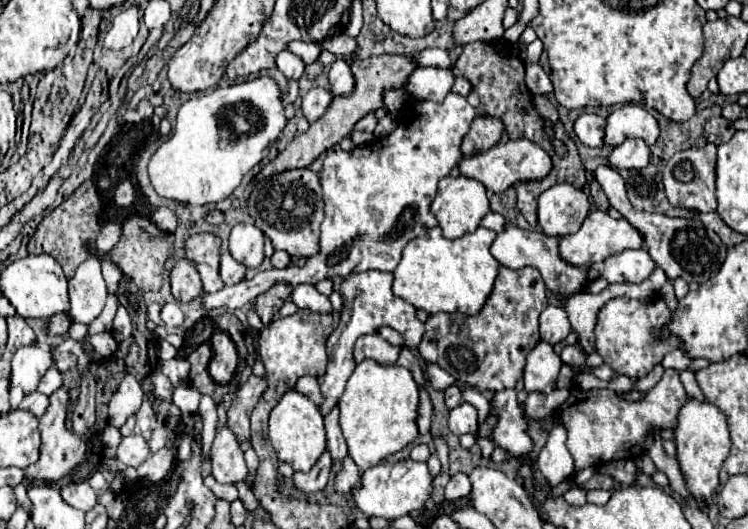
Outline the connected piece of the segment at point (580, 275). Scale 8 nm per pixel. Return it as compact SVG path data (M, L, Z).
M507 225L503 233L497 235L495 243L491 245L491 253L493 257L509 267L509 269L521 269L521 267L537 267L547 289L551 289L555 295L563 295L563 297L571 297L575 293L581 291L581 287L587 281L587 269L577 267L577 265L567 265L567 261L563 261L563 257L559 257L559 241L561 237L549 237L545 235L541 229L533 229L533 231L525 231L513 225Z

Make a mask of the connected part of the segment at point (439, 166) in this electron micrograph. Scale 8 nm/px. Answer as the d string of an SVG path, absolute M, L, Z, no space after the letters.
M453 91L443 103L409 99L399 113L397 129L387 137L365 147L355 147L353 151L331 149L321 169L325 219L321 223L319 253L303 267L289 265L285 269L259 271L253 279L243 279L217 293L207 293L203 295L203 305L209 311L217 307L237 309L255 301L257 295L265 293L277 281L315 285L333 275L347 277L351 271L395 271L407 241L437 227L437 219L431 215L429 205L437 193L439 179L449 175L461 161L461 139L477 115L481 115L479 109L471 107L463 95Z

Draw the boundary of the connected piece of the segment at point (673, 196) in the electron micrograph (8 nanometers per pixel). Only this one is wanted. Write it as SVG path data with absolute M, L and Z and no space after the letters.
M707 143L705 147L691 147L685 151L675 153L665 169L663 169L663 185L665 193L671 205L685 207L685 209L697 209L703 213L717 209L715 199L715 159L717 159L717 147L713 143Z

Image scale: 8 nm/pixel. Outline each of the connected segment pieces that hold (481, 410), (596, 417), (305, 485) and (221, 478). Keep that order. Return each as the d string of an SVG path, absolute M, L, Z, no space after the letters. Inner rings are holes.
M461 387L461 395L467 403L471 403L477 413L479 413L479 425L483 425L485 417L487 417L487 411L489 411L489 401L475 389L475 387Z
M674 369L665 370L659 383L639 401L623 399L619 393L609 389L571 389L569 399L559 409L559 417L561 425L567 429L567 447L575 465L573 475L595 463L599 467L615 459L637 459L645 451L649 431L673 429L677 425L677 415L685 401L685 389L679 372Z
M325 451L309 473L293 473L293 477L289 481L303 493L317 493L317 491L325 489L325 485L329 481L331 465L333 465L331 455L329 455L329 451Z
M227 423L221 425L215 433L215 441L211 447L211 463L213 477L219 483L237 483L245 481L247 477L247 465L243 459L241 445Z

